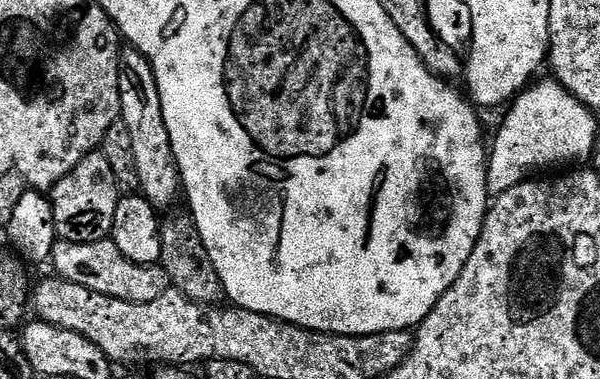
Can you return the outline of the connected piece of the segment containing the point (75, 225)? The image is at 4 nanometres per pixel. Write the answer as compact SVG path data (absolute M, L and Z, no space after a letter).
M93 150L63 180L53 185L51 201L57 238L67 242L103 242L113 233L115 208L120 204L123 191L117 185L111 163L100 150Z

